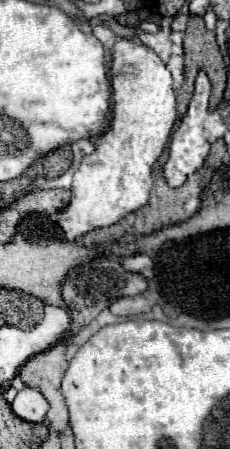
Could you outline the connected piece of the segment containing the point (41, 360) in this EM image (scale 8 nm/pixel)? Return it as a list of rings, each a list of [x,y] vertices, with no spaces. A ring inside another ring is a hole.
[[[68,337],[58,341],[50,349],[30,357],[18,373],[18,377],[26,387],[38,389],[48,399],[50,403],[48,421],[58,433],[62,433],[68,427],[68,407],[60,391],[60,381],[68,367],[66,349],[68,349]]]

